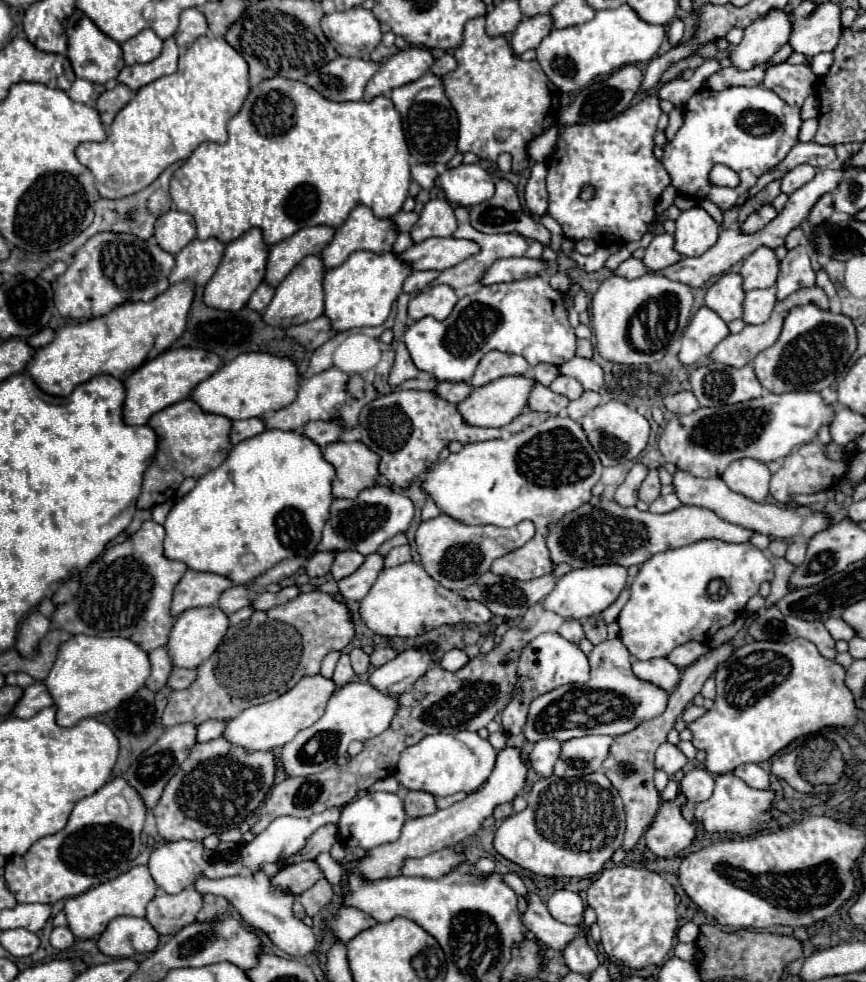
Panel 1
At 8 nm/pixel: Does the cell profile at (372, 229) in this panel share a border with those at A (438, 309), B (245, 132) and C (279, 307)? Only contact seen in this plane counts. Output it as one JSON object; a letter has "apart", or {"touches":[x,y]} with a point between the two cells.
{"A":"apart","B":{"touches":[369,208]},"C":{"touches":[322,262]}}

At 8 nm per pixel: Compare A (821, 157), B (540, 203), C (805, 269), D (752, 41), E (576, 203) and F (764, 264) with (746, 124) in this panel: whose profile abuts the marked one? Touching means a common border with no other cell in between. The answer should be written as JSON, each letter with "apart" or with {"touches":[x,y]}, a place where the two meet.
{"A":{"touches":[775,165]},"B":"apart","C":"apart","D":"apart","E":{"touches":[666,171]},"F":"apart"}

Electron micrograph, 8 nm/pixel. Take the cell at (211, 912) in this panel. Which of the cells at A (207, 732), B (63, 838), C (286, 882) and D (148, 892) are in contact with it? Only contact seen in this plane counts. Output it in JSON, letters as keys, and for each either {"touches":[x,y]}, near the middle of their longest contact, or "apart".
{"A":"apart","B":"apart","C":"apart","D":"apart"}

